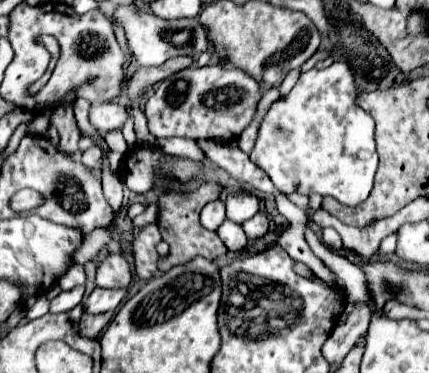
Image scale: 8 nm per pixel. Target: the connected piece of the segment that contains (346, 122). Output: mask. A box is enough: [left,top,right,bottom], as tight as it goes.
[251,62,377,206]

